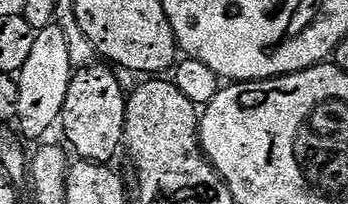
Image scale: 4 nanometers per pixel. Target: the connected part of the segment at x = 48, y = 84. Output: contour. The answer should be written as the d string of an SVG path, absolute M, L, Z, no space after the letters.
M51 24L36 32L35 44L31 47L30 58L17 74L19 107L17 124L27 139L41 138L52 126L60 122L63 103L66 102L67 87L73 74L67 39L57 24Z

